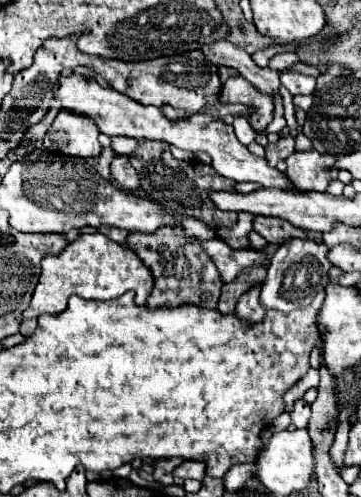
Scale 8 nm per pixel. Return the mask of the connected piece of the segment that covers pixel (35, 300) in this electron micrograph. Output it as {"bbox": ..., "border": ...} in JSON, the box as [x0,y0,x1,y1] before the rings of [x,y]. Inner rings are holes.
{"bbox":[20,233,154,337],"border":[[[102,233],[80,235],[64,251],[42,259],[40,281],[32,293],[30,307],[22,313],[20,333],[24,337],[32,335],[38,315],[64,311],[70,295],[78,295],[82,299],[116,299],[128,289],[136,289],[136,305],[144,305],[152,287],[154,279],[150,269],[128,247],[104,237]]]}

